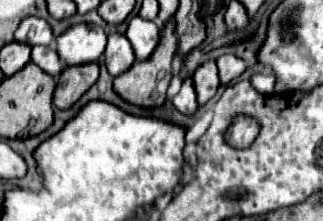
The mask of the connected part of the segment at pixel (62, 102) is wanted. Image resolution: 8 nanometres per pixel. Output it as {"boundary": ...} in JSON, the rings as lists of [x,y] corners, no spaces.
{"boundary":[[[84,63],[84,65],[74,65],[66,67],[58,77],[58,85],[54,91],[54,105],[58,109],[68,109],[72,107],[98,79],[98,63]]]}

